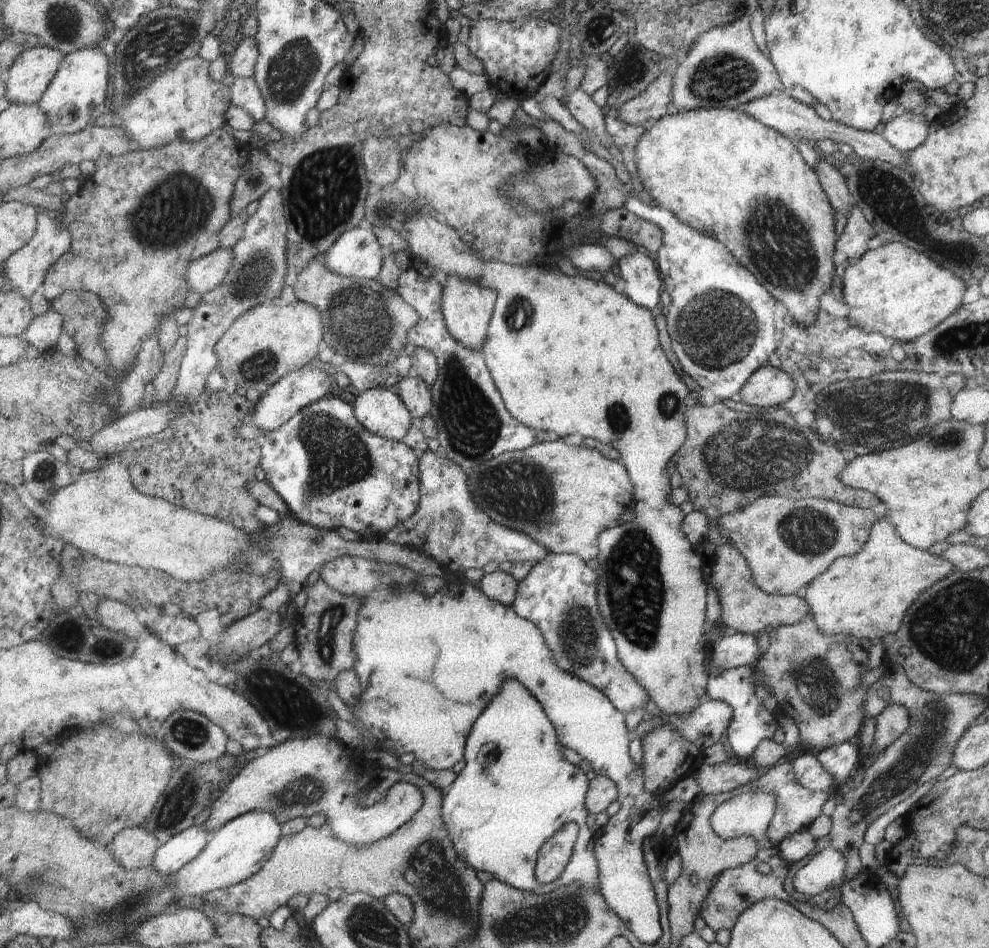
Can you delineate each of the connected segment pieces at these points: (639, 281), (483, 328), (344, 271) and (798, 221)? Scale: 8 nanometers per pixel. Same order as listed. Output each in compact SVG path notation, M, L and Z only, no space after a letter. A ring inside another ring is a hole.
M636 250L620 260L620 266L622 279L626 281L624 292L648 310L662 309L662 292L666 284L657 261Z
M454 274L447 276L445 288L444 307L450 332L464 346L468 346L476 352L483 352L486 342L489 341L490 326L493 325L493 318L497 309L498 290L486 288L479 281L468 280L462 276L454 276Z
M358 227L345 232L330 249L324 262L330 270L348 278L379 280L386 257L386 248L372 228Z
M714 107L682 111L661 118L641 136L636 154L640 178L659 206L673 210L694 230L725 243L734 258L748 270L754 270L754 278L758 278L758 282L762 282L762 286L786 306L789 319L798 322L798 326L810 326L817 321L820 296L830 290L836 274L832 252L837 241L834 232L837 213L815 171L804 161L797 147L789 138L745 111ZM802 264L804 268L810 268L810 272L804 272L808 280L804 286L804 302Z

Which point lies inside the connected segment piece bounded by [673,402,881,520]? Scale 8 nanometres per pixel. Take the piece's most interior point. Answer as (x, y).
(732, 458)

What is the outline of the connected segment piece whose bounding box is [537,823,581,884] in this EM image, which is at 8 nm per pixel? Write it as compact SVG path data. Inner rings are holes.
M572 823L564 826L554 838L550 838L550 842L546 842L546 846L542 847L537 866L538 878L542 884L554 882L566 872L580 835L579 827Z

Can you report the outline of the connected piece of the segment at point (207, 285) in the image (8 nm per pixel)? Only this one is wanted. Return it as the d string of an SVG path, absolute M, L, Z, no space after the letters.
M222 247L210 256L200 258L198 262L190 264L190 286L201 295L214 292L226 282L230 270L234 270L236 265L237 259L234 256L234 250Z

